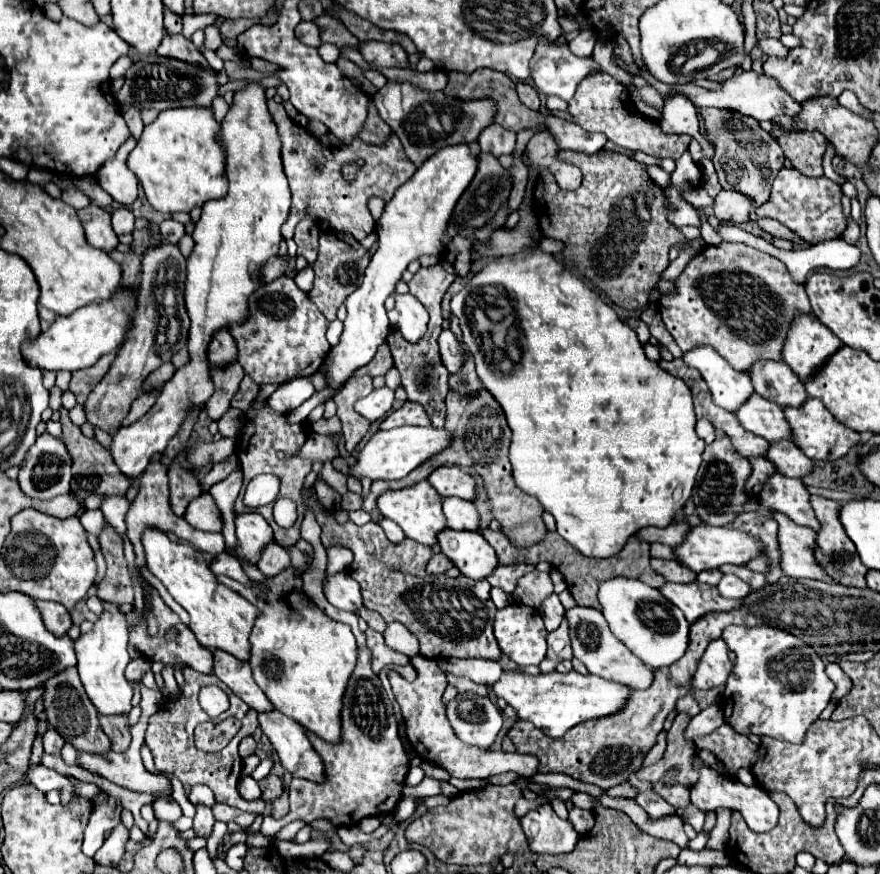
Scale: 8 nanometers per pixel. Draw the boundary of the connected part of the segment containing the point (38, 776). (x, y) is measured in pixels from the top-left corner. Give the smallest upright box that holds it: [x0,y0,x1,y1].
[27,766,79,804]

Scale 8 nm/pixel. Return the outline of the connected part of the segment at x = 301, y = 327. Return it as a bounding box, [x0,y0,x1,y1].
[229,276,331,384]

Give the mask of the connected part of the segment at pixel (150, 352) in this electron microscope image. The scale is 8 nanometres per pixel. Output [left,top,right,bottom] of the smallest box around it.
[83,244,189,434]

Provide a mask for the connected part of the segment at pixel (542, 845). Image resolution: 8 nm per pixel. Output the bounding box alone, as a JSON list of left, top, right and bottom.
[521,802,579,854]

